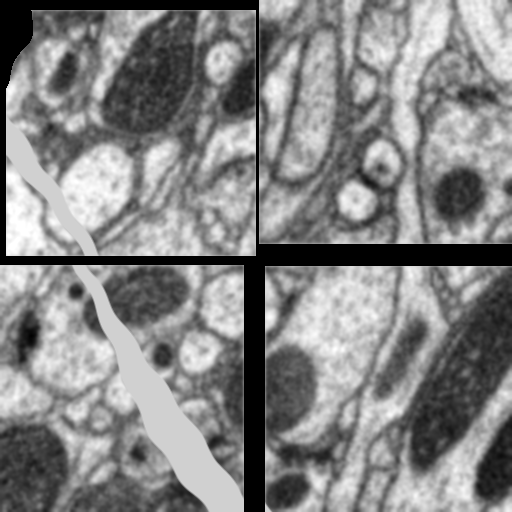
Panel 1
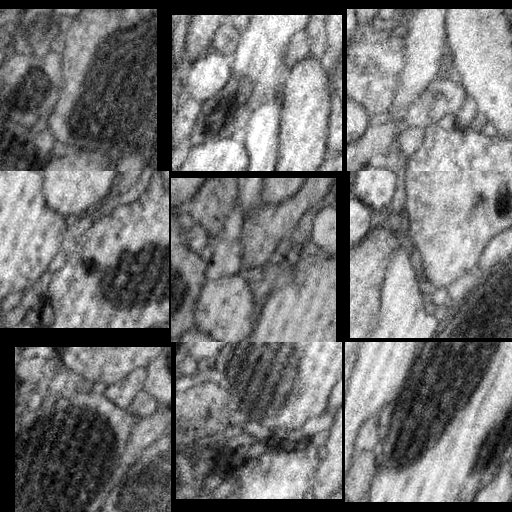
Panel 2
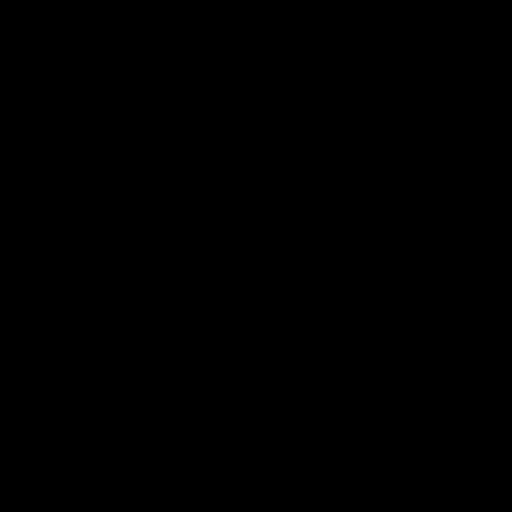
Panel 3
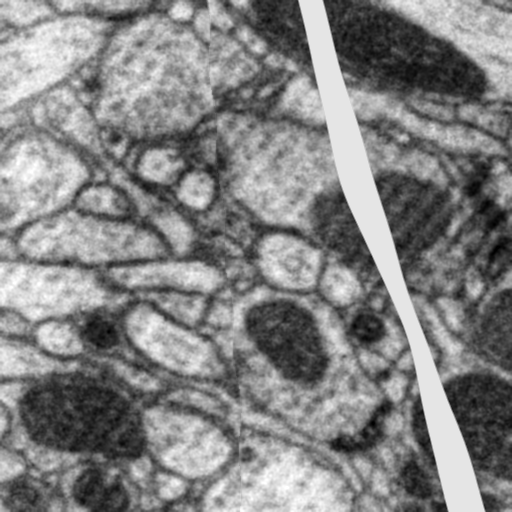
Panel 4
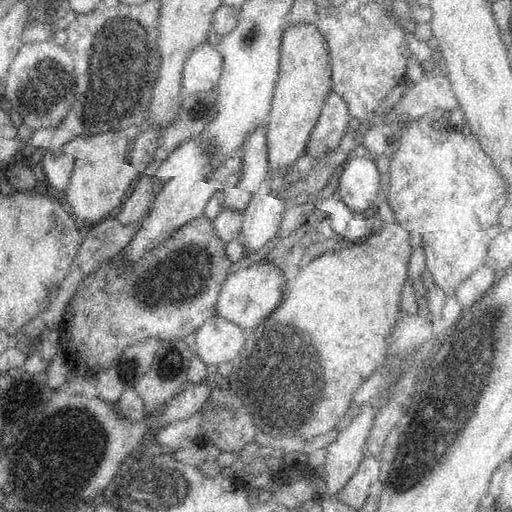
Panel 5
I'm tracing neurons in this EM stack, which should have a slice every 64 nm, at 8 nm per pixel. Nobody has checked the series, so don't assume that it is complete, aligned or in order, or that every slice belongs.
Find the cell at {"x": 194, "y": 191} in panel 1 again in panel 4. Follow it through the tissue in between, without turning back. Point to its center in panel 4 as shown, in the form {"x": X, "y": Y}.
{"x": 188, "y": 308}

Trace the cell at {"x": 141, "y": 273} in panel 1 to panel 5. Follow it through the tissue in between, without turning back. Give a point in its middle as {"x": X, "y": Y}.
{"x": 171, "y": 293}

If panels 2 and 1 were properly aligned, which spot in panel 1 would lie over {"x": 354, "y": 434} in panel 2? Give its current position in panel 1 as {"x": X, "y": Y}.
{"x": 369, "y": 448}

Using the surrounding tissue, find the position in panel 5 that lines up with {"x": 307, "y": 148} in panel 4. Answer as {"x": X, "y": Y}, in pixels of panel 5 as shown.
{"x": 358, "y": 334}

